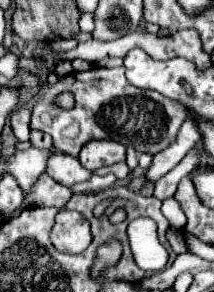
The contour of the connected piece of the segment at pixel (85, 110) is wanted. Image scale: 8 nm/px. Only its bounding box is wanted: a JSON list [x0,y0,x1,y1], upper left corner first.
[31,67,187,157]

